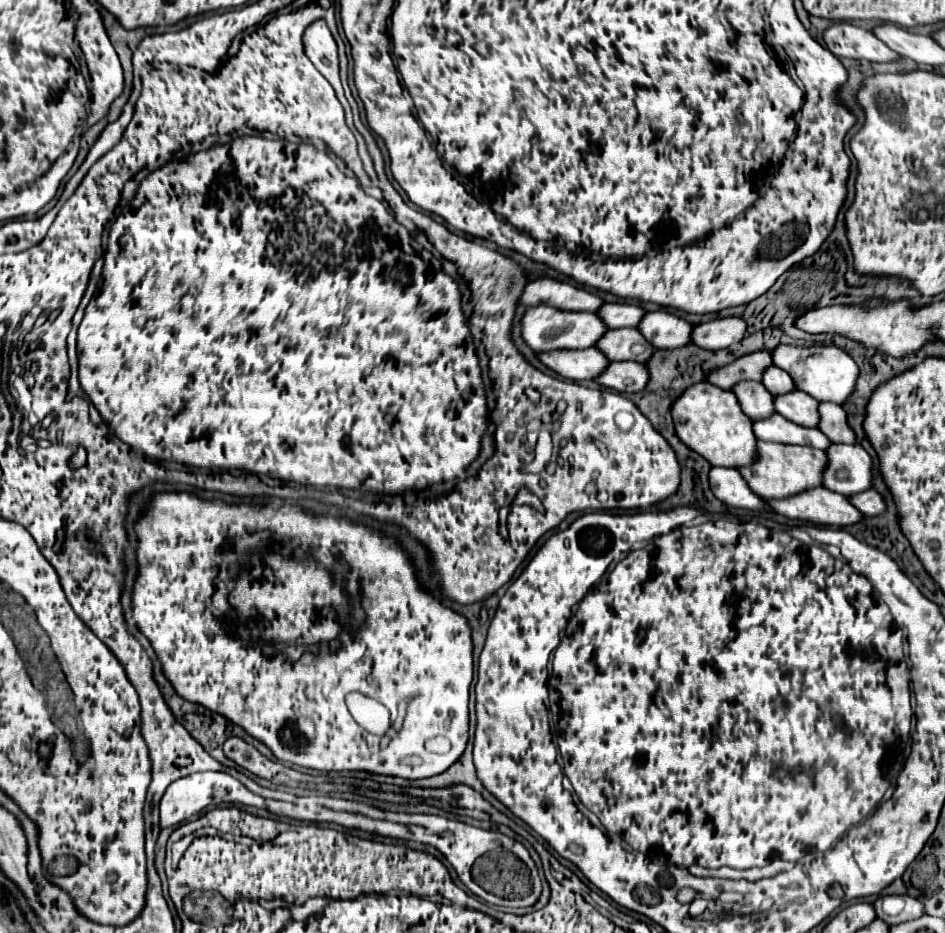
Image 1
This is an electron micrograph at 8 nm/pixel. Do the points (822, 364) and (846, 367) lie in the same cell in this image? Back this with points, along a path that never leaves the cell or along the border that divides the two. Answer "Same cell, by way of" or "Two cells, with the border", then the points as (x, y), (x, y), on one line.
Same cell, by way of (834, 364)

